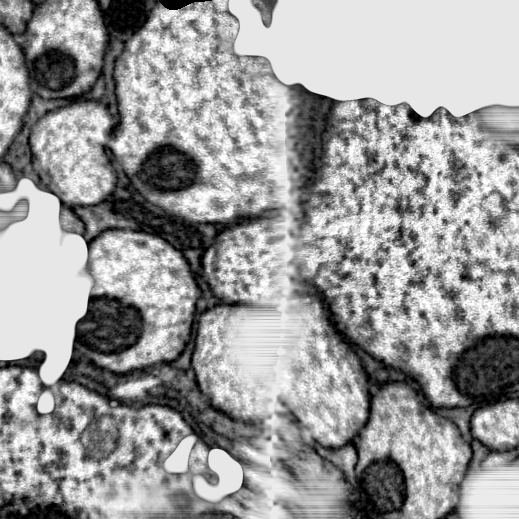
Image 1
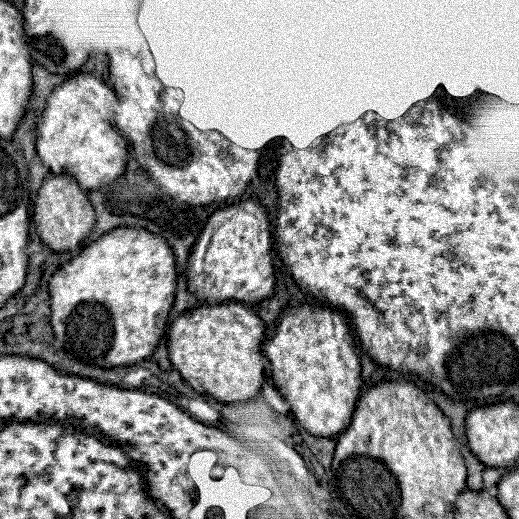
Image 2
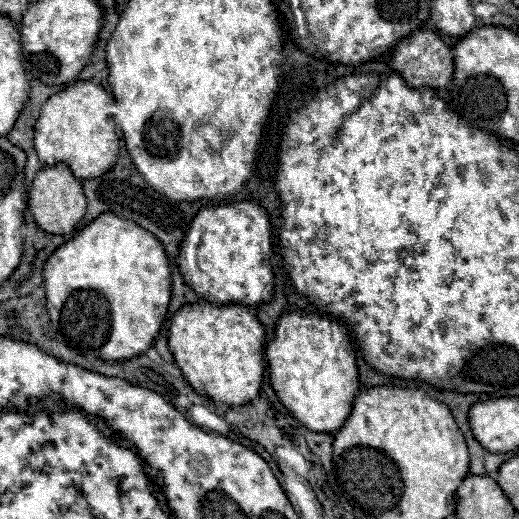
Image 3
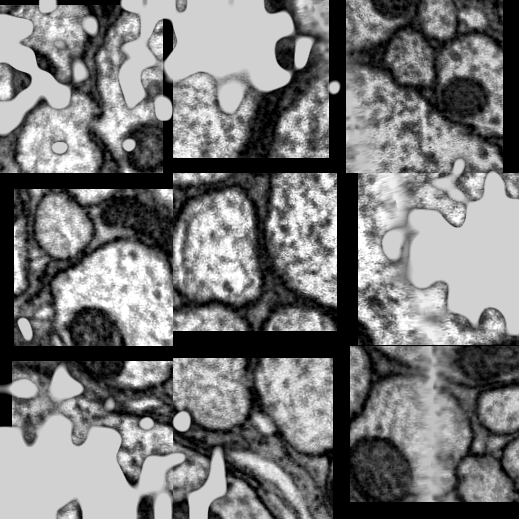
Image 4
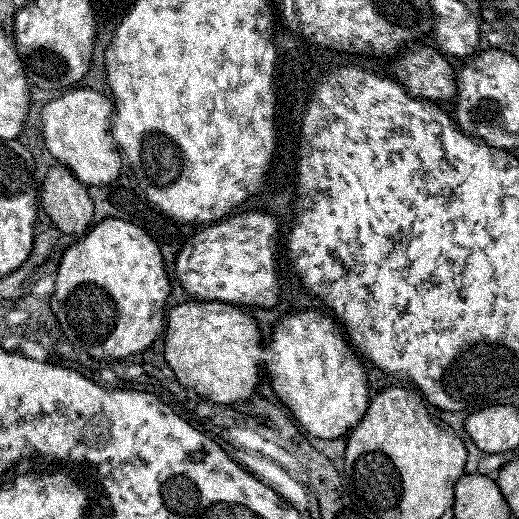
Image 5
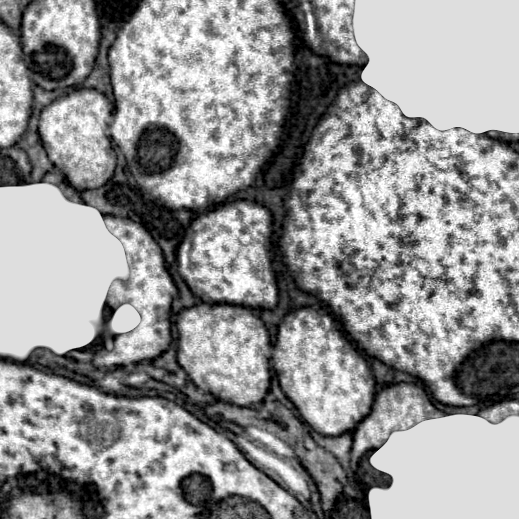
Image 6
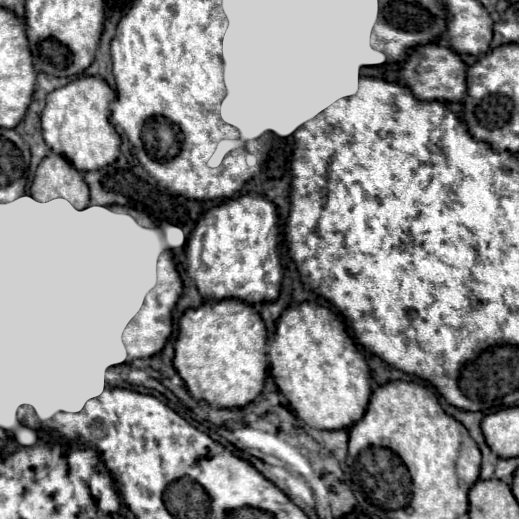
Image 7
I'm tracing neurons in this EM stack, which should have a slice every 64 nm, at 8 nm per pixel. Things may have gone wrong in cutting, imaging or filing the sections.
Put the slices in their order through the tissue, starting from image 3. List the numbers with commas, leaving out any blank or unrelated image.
3, 2, 4, 7, 5, 6, 1

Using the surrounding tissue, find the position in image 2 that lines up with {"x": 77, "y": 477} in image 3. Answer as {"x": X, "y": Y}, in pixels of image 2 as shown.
{"x": 76, "y": 475}

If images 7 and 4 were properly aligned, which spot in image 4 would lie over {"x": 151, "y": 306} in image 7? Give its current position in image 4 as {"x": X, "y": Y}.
{"x": 161, "y": 341}

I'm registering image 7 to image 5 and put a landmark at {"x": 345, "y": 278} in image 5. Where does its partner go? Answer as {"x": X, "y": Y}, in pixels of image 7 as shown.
{"x": 342, "y": 270}

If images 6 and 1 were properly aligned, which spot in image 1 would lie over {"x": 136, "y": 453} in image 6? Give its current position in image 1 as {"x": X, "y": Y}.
{"x": 128, "y": 464}

